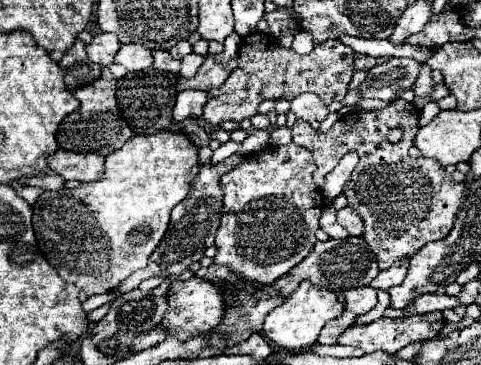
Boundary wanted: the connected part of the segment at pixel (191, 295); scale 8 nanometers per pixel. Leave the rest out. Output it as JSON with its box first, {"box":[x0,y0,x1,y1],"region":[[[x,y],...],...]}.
{"box":[162,275,226,341],"region":[[[196,275],[186,281],[174,281],[168,291],[168,303],[170,303],[170,309],[166,311],[162,323],[170,325],[170,329],[174,329],[172,335],[178,337],[180,341],[186,337],[192,337],[194,333],[204,333],[214,329],[222,321],[224,309],[226,309],[226,305],[222,303],[220,287]]]}

